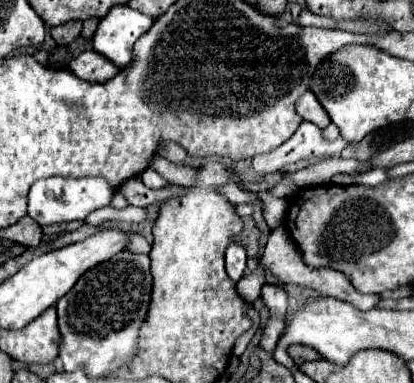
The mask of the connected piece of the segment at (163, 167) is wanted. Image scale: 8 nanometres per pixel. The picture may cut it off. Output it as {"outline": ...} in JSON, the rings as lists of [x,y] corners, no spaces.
{"outline":[[[155,154],[149,162],[149,168],[157,170],[167,182],[171,184],[177,184],[177,186],[191,186],[195,182],[195,176],[197,176],[197,170],[191,168],[191,166],[185,166],[185,164],[173,164],[169,160],[165,160],[163,156]]]}

